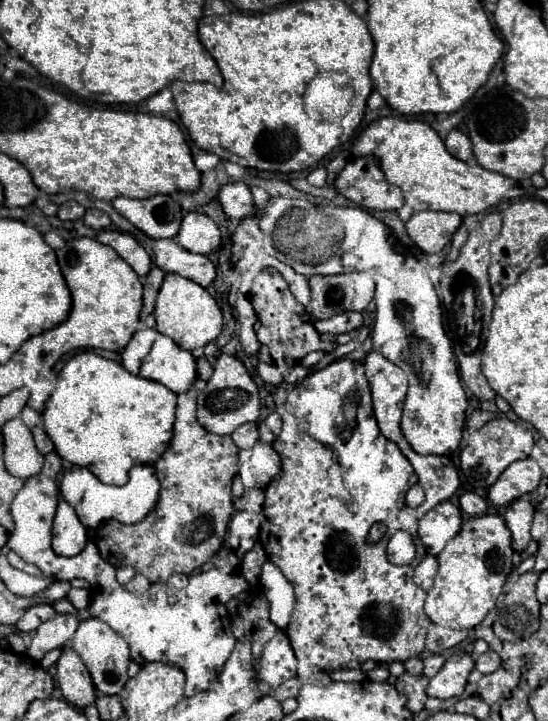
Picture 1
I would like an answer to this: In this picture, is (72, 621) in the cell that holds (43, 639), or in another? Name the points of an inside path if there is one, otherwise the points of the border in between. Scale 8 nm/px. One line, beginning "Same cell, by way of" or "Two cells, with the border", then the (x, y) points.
Same cell, by way of (67, 634)

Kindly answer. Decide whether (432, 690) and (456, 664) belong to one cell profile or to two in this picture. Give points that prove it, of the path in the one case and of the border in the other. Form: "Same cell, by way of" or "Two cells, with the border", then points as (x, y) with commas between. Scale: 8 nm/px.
Same cell, by way of (437, 685)

